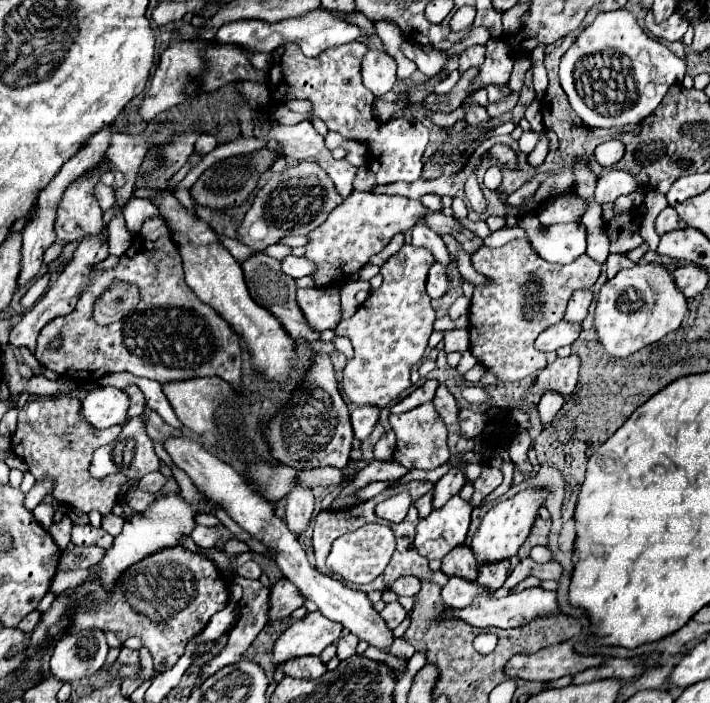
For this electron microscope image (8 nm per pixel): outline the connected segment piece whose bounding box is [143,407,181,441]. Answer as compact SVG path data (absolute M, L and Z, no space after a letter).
M145 407L143 411L143 417L145 417L145 427L147 427L147 435L151 435L153 441L163 441L165 437L177 437L181 435L179 429L173 429L169 427L155 411L151 411L149 407Z

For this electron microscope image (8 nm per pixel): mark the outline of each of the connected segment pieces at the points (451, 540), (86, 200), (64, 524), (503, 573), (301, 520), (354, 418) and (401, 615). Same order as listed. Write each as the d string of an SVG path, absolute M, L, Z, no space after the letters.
M459 495L449 499L441 509L421 519L415 535L415 549L427 559L443 559L453 547L467 537L471 523L471 505Z
M105 159L99 169L91 171L91 175L87 179L79 179L75 183L71 183L71 187L67 187L67 195L63 195L63 203L59 203L59 219L55 219L55 233L57 233L57 241L45 251L43 257L43 265L51 265L53 261L59 259L63 247L71 241L79 241L87 235L99 235L99 231L103 231L103 235L107 235L107 229L103 227L103 211L97 205L95 197L93 197L93 185L99 181L99 175L103 171L109 171L109 161Z
M65 515L59 523L53 523L53 525L49 527L51 537L55 539L55 543L57 543L61 549L65 549L67 543L71 541L71 527L73 527L73 523L71 523L71 519L69 519L67 515Z
M499 561L499 563L489 563L489 565L483 565L479 569L479 577L477 577L477 583L481 587L485 587L489 593L497 591L503 587L505 579L509 575L509 561Z
M295 487L285 501L287 509L287 527L299 537L305 533L313 517L313 495L307 487Z
M365 405L365 407L357 407L351 411L351 423L353 423L353 435L355 439L359 441L365 441L375 423L377 423L377 415L379 415L379 409L377 407L371 407L371 405Z
M393 601L393 603L387 603L379 615L383 617L383 621L387 623L389 629L395 629L407 617L407 611L397 601Z

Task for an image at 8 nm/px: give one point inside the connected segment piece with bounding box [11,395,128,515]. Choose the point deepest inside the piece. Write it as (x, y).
(51, 437)

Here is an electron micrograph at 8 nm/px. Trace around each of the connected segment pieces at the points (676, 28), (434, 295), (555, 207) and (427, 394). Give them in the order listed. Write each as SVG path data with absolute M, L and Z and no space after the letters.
M649 13L647 19L645 19L645 25L647 25L647 29L649 29L655 37L665 39L665 41L679 41L679 39L685 35L687 27L689 27L689 23L683 21L683 15L679 17L677 13L673 13L673 15L671 15L669 19L665 19L663 23L655 23L653 15Z
M435 263L429 269L429 279L427 279L427 293L431 299L439 299L449 291L449 279L445 273L445 267L441 263Z
M565 193L555 197L545 209L539 213L541 223L563 223L563 221L579 221L581 215L585 213L585 201L579 199L577 193Z
M425 381L421 387L417 387L411 395L407 395L405 399L401 399L399 403L395 403L395 407L391 407L391 413L405 413L405 411L411 411L413 407L419 407L421 403L427 403L435 397L435 391L437 391L439 383L437 381Z

